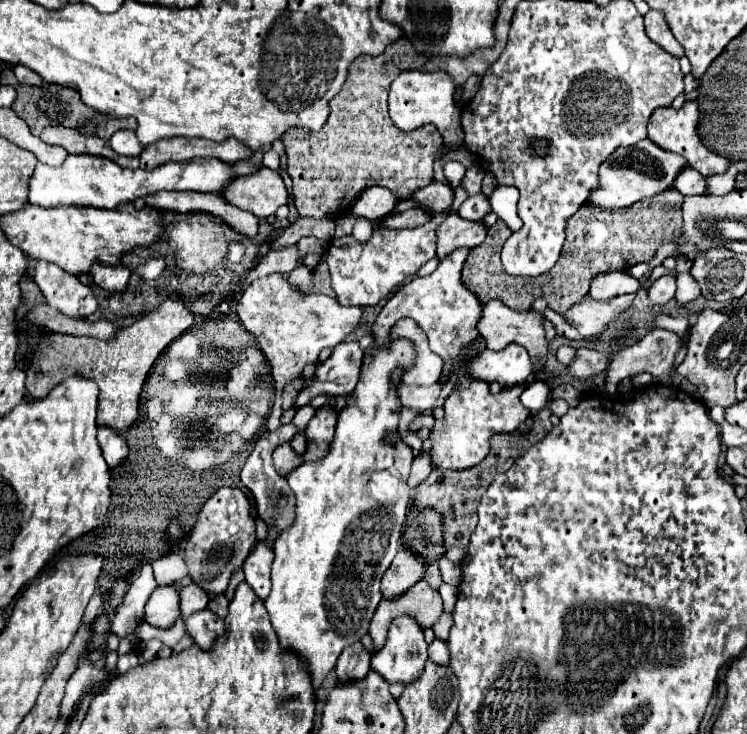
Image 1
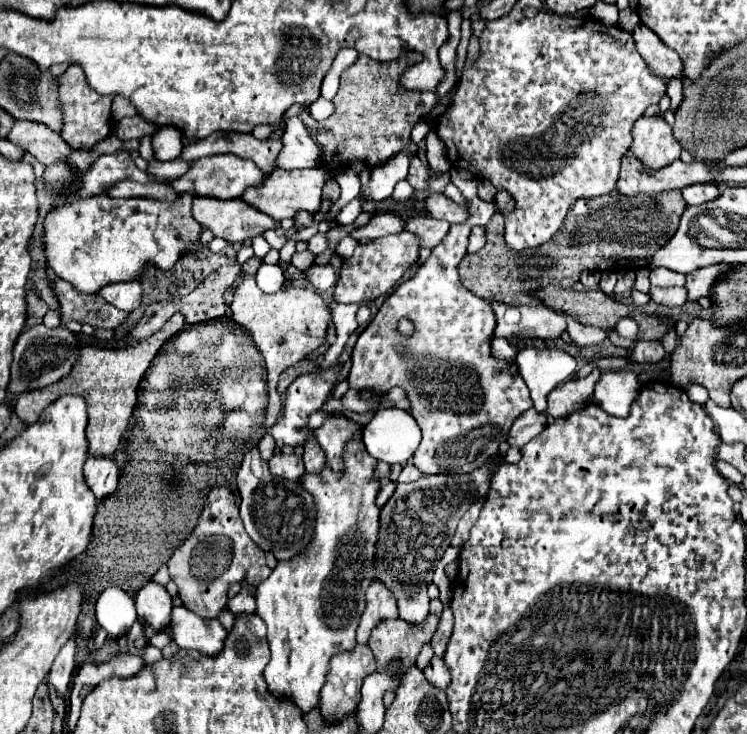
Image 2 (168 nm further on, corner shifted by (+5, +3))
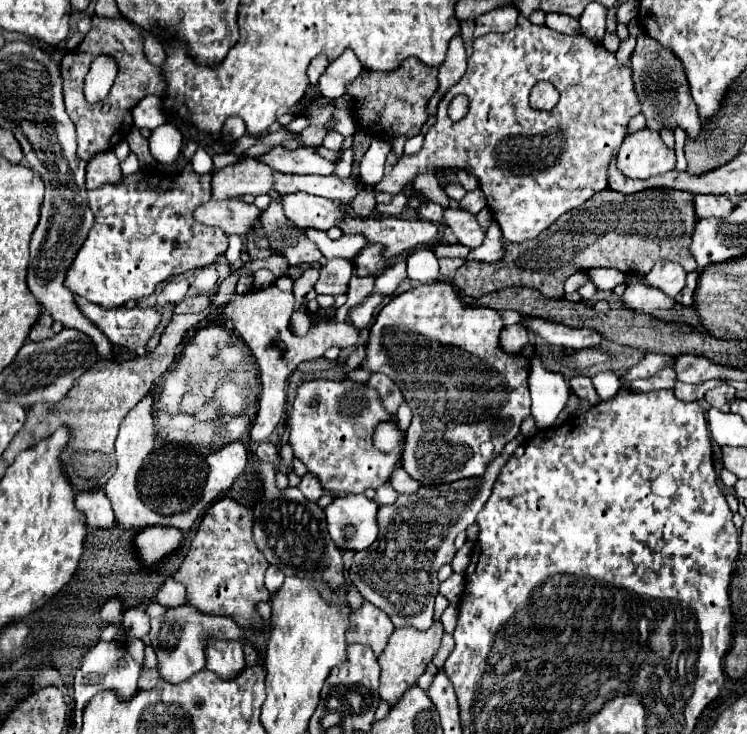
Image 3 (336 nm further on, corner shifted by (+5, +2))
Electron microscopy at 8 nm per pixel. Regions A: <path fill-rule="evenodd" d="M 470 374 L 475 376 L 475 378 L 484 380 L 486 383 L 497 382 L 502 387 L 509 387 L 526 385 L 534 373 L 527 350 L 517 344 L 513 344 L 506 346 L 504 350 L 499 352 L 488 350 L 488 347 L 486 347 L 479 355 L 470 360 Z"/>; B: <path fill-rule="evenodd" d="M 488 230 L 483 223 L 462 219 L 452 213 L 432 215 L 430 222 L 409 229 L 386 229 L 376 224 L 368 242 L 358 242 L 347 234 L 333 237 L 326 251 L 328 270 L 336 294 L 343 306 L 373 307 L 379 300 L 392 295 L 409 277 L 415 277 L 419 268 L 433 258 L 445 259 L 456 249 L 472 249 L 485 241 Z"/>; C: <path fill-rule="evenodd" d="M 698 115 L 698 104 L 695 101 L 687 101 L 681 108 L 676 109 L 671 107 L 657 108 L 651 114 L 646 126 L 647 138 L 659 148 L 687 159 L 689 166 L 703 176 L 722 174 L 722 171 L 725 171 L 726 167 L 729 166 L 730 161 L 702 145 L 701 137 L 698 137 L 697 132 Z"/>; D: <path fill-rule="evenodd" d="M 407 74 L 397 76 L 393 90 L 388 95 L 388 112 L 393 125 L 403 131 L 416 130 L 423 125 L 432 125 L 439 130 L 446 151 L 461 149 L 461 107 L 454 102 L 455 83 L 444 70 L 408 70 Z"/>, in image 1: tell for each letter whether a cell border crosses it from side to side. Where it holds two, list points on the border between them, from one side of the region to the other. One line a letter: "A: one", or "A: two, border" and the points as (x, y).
A: one
B: two, border (443, 216), (435, 231), (436, 256)
C: one
D: one

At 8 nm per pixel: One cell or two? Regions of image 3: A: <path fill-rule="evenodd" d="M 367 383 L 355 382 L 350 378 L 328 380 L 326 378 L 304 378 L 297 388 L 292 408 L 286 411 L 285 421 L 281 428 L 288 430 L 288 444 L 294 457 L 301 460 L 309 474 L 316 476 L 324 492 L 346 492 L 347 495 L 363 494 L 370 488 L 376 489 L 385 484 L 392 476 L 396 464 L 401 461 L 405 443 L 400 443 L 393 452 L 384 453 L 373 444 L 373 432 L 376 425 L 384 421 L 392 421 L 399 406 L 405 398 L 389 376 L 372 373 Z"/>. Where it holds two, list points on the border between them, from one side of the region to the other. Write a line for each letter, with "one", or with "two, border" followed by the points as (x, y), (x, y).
A: two, border (367, 382), (380, 395), (383, 407), (393, 415)

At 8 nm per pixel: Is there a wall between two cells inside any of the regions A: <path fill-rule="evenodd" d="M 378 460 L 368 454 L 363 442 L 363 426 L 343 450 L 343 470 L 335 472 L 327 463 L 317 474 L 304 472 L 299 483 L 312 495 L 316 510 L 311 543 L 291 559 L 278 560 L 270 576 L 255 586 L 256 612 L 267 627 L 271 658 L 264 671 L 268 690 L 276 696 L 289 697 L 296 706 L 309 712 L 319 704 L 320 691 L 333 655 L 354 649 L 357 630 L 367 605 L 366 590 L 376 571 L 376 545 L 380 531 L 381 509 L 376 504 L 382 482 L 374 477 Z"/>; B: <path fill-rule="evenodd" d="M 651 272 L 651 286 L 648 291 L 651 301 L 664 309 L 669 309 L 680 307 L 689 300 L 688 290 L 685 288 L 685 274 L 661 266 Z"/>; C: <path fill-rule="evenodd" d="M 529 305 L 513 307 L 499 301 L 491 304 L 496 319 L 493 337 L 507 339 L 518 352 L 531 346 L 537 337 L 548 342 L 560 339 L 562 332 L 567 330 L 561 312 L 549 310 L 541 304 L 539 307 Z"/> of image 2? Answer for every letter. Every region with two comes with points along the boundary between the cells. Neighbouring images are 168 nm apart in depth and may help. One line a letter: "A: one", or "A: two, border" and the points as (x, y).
A: one
B: two, border (651, 286), (668, 287), (684, 286)
C: one

